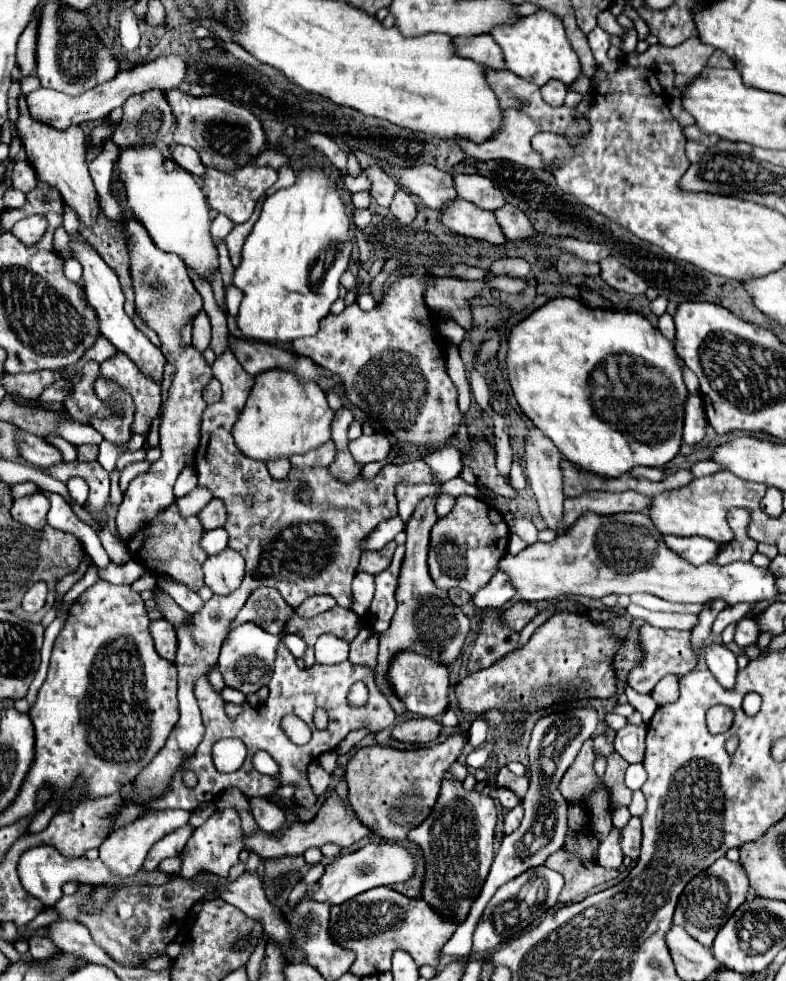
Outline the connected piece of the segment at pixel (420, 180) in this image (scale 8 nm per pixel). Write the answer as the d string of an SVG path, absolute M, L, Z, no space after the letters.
M417 166L409 170L387 168L387 170L391 170L399 178L399 186L419 196L433 210L441 210L447 202L457 198L451 174L445 174L435 166Z

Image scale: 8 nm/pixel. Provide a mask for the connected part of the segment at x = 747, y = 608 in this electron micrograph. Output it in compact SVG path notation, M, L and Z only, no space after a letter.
M737 604L737 606L727 606L727 608L723 608L723 610L717 614L717 620L715 620L711 632L713 632L713 634L721 634L729 624L739 622L741 618L749 616L749 614L753 612L753 608L755 608L755 604Z

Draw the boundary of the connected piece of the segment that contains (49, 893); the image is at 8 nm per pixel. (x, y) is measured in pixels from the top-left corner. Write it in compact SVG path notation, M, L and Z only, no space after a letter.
M37 846L37 848L31 848L27 850L21 860L19 860L19 878L21 878L21 884L23 888L33 894L35 898L39 898L45 906L55 906L57 900L63 896L61 892L61 886L69 880L75 880L75 882L91 882L91 884L125 884L125 886L133 886L133 884L147 884L147 886L161 886L165 882L171 880L169 874L163 874L159 870L155 872L147 872L147 870L139 870L133 878L119 878L117 874L109 872L109 868L101 862L101 860L87 860L87 858L65 858L61 856L55 848L51 846Z

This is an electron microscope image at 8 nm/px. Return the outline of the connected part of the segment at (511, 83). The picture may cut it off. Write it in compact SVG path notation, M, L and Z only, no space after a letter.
M487 68L487 76L489 76L489 84L493 86L493 90L497 92L497 98L501 102L501 110L505 114L505 124L501 128L499 134L495 134L493 140L485 142L485 144L473 144L473 142L461 142L457 140L457 144L461 146L463 152L467 152L469 156L477 158L477 160L509 160L515 162L519 166L525 168L537 168L537 170L547 170L543 166L541 154L537 154L531 148L531 138L539 132L553 132L559 136L565 136L569 142L577 144L587 132L589 132L589 122L585 118L585 114L577 112L575 108L567 108L567 106L559 106L553 108L549 106L539 92L539 86L533 86L531 82L525 82L523 78L517 78L517 74L509 72L509 70L491 70Z

